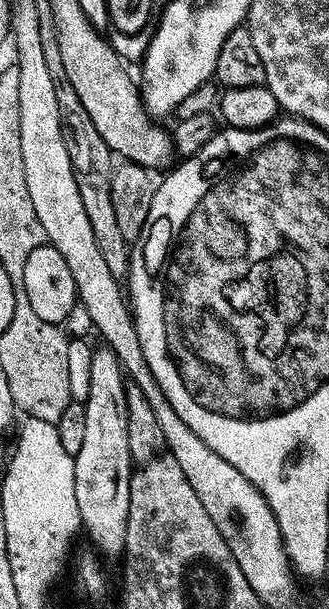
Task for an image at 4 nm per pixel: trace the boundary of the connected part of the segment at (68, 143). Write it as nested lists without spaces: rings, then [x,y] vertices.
[[[46,40],[43,44],[44,61],[52,80],[52,88],[56,88],[56,104],[60,107],[60,132],[64,136],[64,148],[68,148],[68,160],[72,164],[72,176],[76,176],[76,188],[80,191],[80,201],[84,203],[84,212],[88,212],[88,221],[92,224],[92,232],[96,235],[96,244],[107,263],[108,272],[119,282],[125,281],[131,273],[131,243],[120,236],[120,228],[116,225],[116,212],[112,208],[112,176],[116,169],[116,158],[108,144],[104,142],[87,109],[80,104],[68,75],[64,72],[63,59],[60,57],[59,45],[55,40]]]

